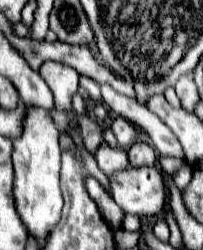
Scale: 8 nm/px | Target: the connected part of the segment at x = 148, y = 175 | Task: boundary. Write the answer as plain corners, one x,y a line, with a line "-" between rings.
157,167
121,169
109,175
113,201
131,215
155,215
165,207
165,185

